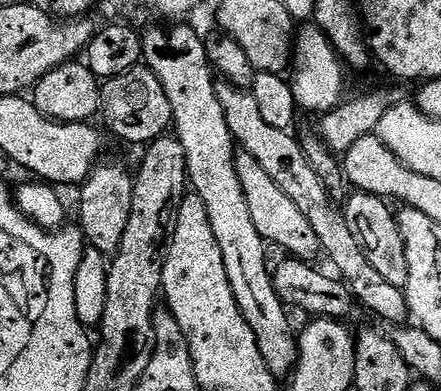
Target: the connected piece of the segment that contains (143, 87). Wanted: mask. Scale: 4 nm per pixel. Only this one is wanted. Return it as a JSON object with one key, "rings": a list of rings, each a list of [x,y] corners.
{"rings":[[[139,66],[113,76],[101,85],[101,89],[100,120],[110,127],[110,132],[116,139],[123,140],[126,144],[149,146],[153,140],[158,140],[171,131],[174,122],[172,105],[168,102],[168,94],[164,94],[164,86],[160,86],[160,78],[156,78],[151,68]]]}

